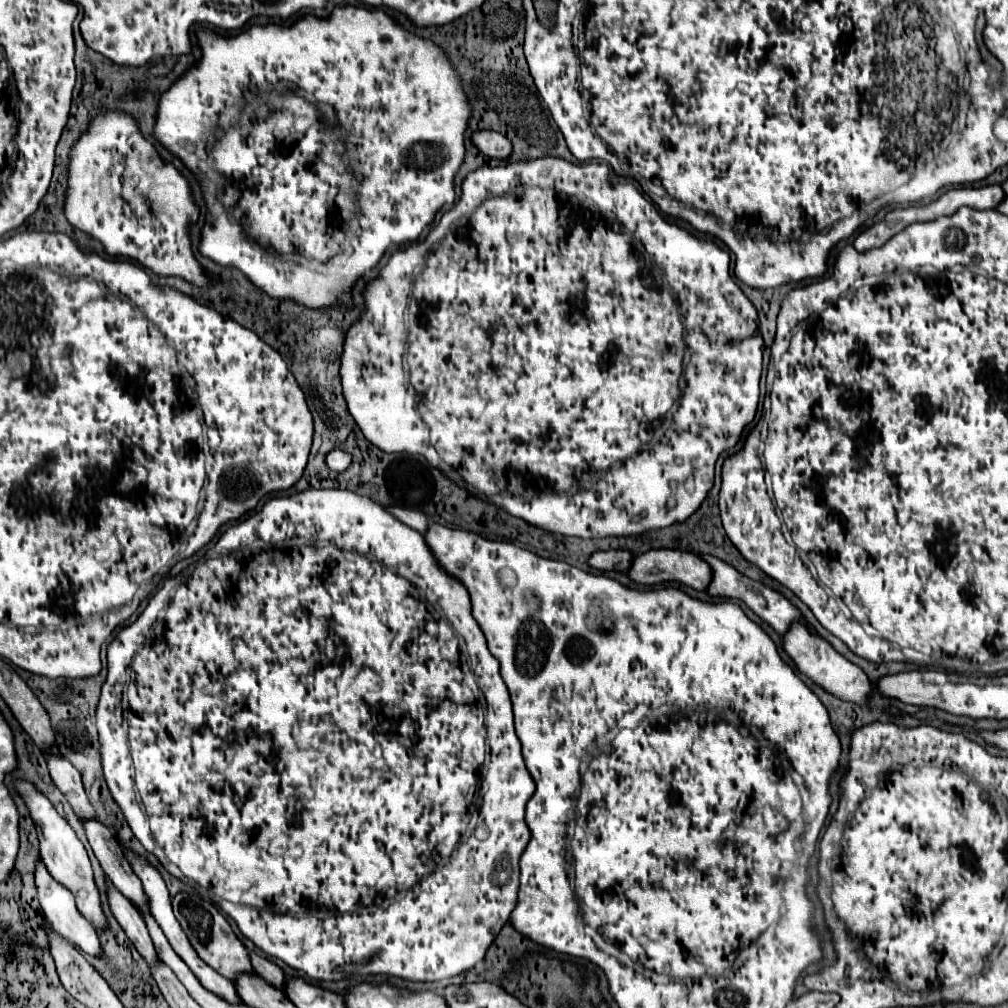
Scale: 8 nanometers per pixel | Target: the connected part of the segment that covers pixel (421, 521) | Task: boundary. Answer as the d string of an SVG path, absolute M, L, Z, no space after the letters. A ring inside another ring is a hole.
M387 508L387 510L389 510L399 522L411 526L411 528L417 530L417 532L425 532L425 528L427 528L427 518L425 518L421 512L409 510L409 508Z

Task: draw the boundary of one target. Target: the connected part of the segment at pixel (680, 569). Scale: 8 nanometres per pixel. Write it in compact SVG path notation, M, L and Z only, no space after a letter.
M663 548L635 556L627 570L627 576L641 586L673 582L701 592L711 580L711 568L697 554Z

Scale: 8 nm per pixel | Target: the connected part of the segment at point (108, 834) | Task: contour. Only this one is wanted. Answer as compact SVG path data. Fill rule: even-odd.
M87 820L87 824L83 824L83 826L85 826L87 840L89 840L101 868L105 870L107 878L113 882L113 886L119 892L123 892L133 904L137 904L143 912L149 912L147 896L141 888L141 880L135 876L129 862L125 860L121 846L115 840L115 834L97 820Z

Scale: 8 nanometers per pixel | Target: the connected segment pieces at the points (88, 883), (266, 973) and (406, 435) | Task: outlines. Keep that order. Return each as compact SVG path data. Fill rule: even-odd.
M15 784L15 790L23 798L23 802L27 804L31 820L35 820L35 828L37 828L37 836L39 836L39 848L41 848L41 858L43 858L49 874L57 882L61 882L63 886L67 886L73 892L79 912L83 912L83 916L95 928L105 928L107 920L105 920L105 916L101 912L99 892L97 892L97 886L93 882L93 870L91 870L91 862L89 862L85 846L79 842L79 838L75 836L73 828L69 826L69 822L63 816L57 814L55 806L49 800L45 800L45 796L35 788L35 784Z
M249 954L249 960L251 960L251 966L253 966L253 970L261 976L261 978L265 978L269 984L273 984L273 986L277 986L277 988L283 988L283 970L277 966L277 964L273 964L271 960L267 960L267 958L263 958L263 956L257 956L257 954Z
M545 156L545 158L537 158L537 160L527 160L527 162L509 162L509 164L505 164L505 166L495 166L495 168L491 168L491 166L477 168L475 172L467 174L467 178L465 178L463 184L461 184L461 198L459 198L457 208L453 206L451 210L443 212L439 224L433 228L433 232L427 236L425 242L413 244L413 248L405 248L405 250L399 250L397 254L393 254L391 260L387 262L387 266L385 266L375 278L367 280L367 286L365 286L365 290L363 290L363 298L365 298L365 310L363 310L361 318L355 320L353 326L347 330L347 336L345 336L345 342L343 342L343 352L341 352L341 368L339 368L339 376L341 376L343 396L345 396L347 408L349 408L351 416L353 416L355 424L361 428L363 436L365 436L373 446L377 446L381 452L387 452L387 454L407 452L407 454L421 454L421 456L425 456L427 462L429 462L433 468L439 468L445 476L449 476L451 480L455 480L455 484L459 484L459 486L463 486L463 488L469 488L471 494L479 494L479 496L483 496L483 498L487 498L487 500L493 500L493 504L505 508L509 514L513 514L513 516L517 516L517 518L523 518L527 524L537 526L537 528L543 528L543 530L553 532L553 534L577 536L577 538L609 538L609 536L621 538L621 536L637 536L637 534L643 534L643 532L647 532L647 530L667 528L667 526L671 526L671 524L675 524L675 522L687 520L687 516L693 516L693 514L701 508L703 500L707 498L707 492L713 488L715 462L717 462L717 458L719 458L725 450L735 448L735 446L739 444L743 430L753 422L755 412L757 412L759 380L753 380L753 378L761 378L763 338L761 338L759 328L757 328L759 316L757 316L755 306L753 306L751 300L741 292L741 288L735 284L735 280L733 280L731 274L729 274L729 254L727 254L725 250L721 250L715 242L711 242L711 240L701 240L701 238L689 234L685 228L681 228L681 226L677 226L677 224L673 224L673 222L667 222L667 220L663 218L663 214L657 210L657 206L655 206L653 202L649 202L633 184L627 184L627 182L613 182L611 176L607 174L607 166L605 166L605 164L599 164L599 162L571 164L571 162L563 160L563 158ZM643 246L645 246L647 252L655 258L657 266L665 272L665 276L663 276L663 272L659 272L659 268L655 268L655 264L651 264L651 260L647 260L647 252L643 252ZM575 276L579 276L579 308L575 308ZM405 338L407 338L407 342L409 342L409 354L407 354L409 378L407 378L407 372L405 372L405 368L403 368ZM687 346L691 348L691 362L689 362L689 366L685 368L685 366L683 366L683 356L685 356ZM683 376L685 376L685 390L683 390L683 396L681 396L681 378L683 378ZM679 396L681 396L681 408L677 410L671 428L663 434L663 440L659 440L659 444L655 444L655 446L651 448L649 444L651 444L653 438L655 438L655 426L659 426L659 424L665 422L667 412L673 408L673 404L679 400ZM671 482L677 482L677 490L675 490L677 506L669 510L669 508L667 508L667 502L669 502L669 496L671 496Z

